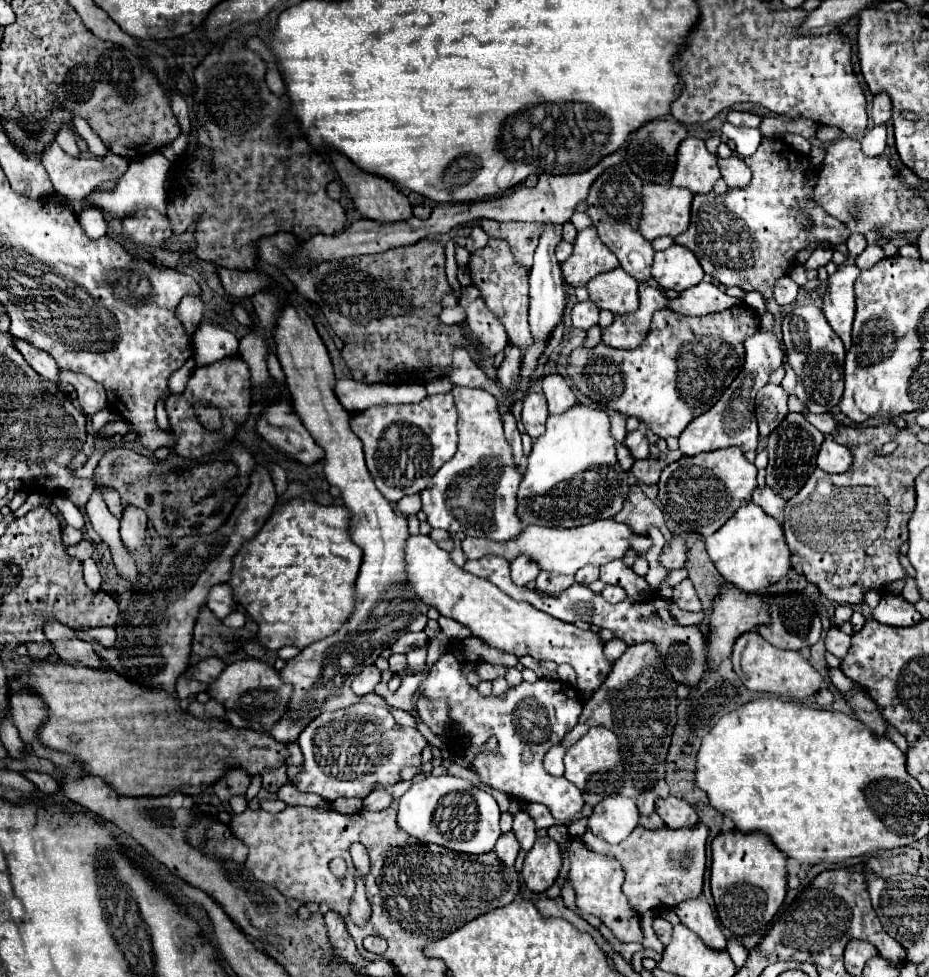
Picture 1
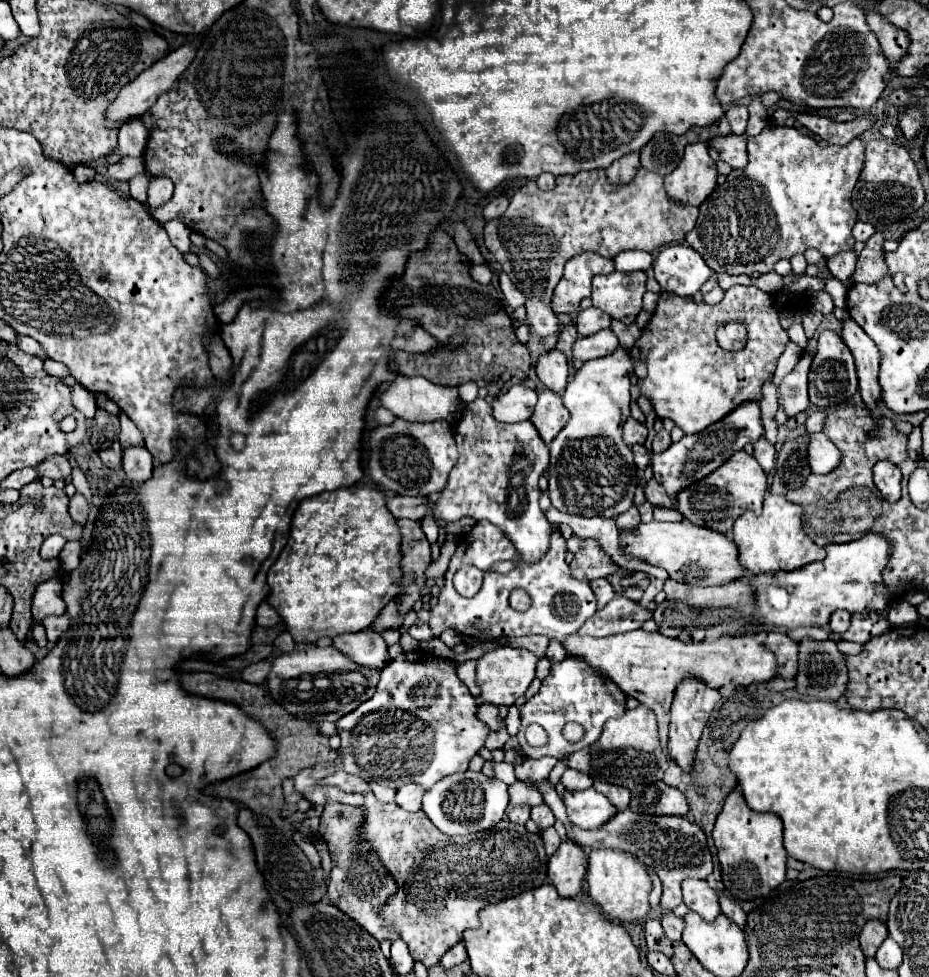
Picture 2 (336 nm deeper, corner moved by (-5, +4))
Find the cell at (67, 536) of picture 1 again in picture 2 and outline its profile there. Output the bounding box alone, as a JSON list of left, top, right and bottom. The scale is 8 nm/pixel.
[69,492,89,524]

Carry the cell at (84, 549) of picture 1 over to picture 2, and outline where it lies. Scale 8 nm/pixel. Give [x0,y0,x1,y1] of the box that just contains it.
[41,536,65,560]

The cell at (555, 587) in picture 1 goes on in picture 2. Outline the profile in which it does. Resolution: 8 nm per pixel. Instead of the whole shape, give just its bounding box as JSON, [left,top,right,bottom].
[571,540,621,580]

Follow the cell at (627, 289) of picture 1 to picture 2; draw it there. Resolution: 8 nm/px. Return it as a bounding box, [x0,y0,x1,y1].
[593,272,645,326]

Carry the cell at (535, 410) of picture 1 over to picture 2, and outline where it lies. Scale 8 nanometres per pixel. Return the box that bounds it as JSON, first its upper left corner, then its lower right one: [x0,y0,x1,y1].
[531,390,569,444]

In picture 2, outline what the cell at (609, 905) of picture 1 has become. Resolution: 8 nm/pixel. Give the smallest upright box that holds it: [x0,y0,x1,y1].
[587,850,653,922]

